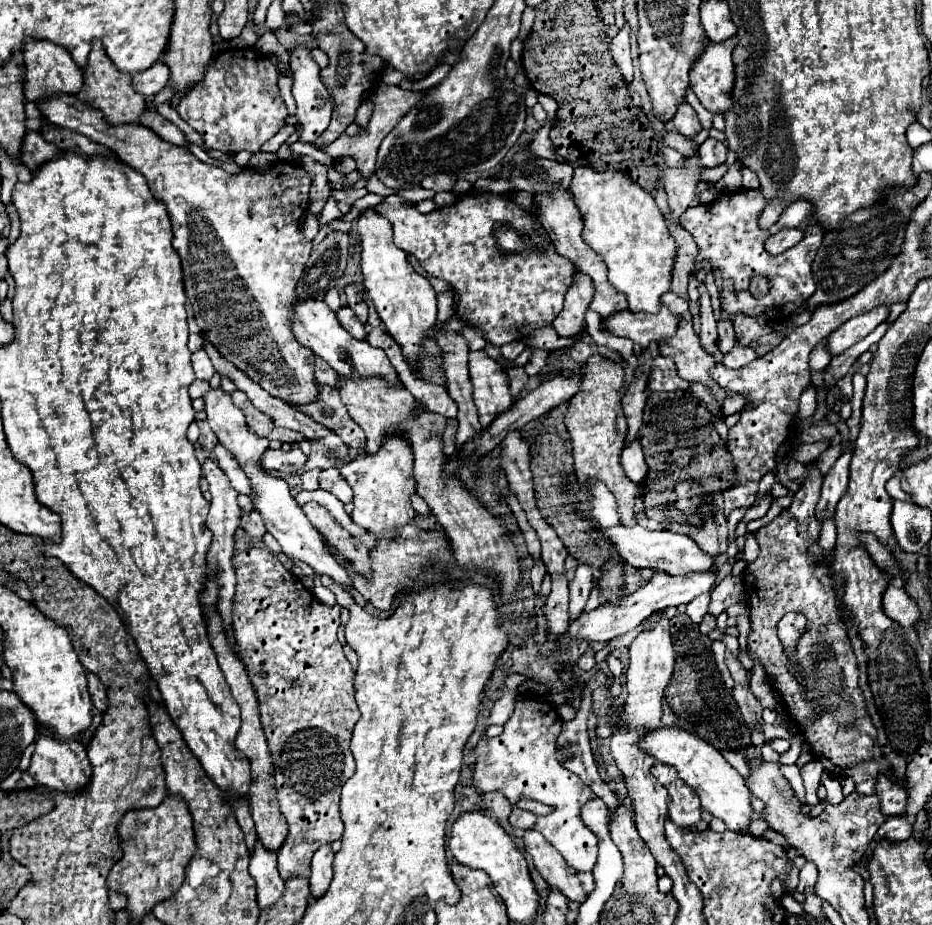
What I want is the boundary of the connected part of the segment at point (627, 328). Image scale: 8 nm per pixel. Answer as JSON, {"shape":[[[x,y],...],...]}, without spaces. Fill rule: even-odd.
{"shape":[[[663,305],[657,315],[631,313],[631,311],[621,311],[621,313],[609,315],[607,321],[603,321],[603,327],[607,331],[611,331],[613,335],[627,337],[645,349],[651,341],[661,341],[661,339],[673,337],[679,321],[681,319],[677,315],[671,315],[671,311]]]}

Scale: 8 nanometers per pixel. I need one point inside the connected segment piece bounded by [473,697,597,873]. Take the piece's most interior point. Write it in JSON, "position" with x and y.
{"position":[520,763]}

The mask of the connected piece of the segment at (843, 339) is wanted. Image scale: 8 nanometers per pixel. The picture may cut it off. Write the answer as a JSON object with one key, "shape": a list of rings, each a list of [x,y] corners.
{"shape":[[[875,307],[873,311],[865,315],[857,315],[849,321],[845,321],[841,327],[837,327],[825,343],[825,349],[829,355],[839,355],[859,343],[863,337],[867,337],[879,323],[883,323],[889,315],[887,307]]]}

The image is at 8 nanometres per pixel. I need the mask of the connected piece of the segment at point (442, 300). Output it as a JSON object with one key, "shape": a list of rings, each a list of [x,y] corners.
{"shape":[[[441,293],[437,295],[437,301],[439,301],[439,317],[437,321],[439,323],[445,323],[451,315],[453,315],[453,293]]]}

